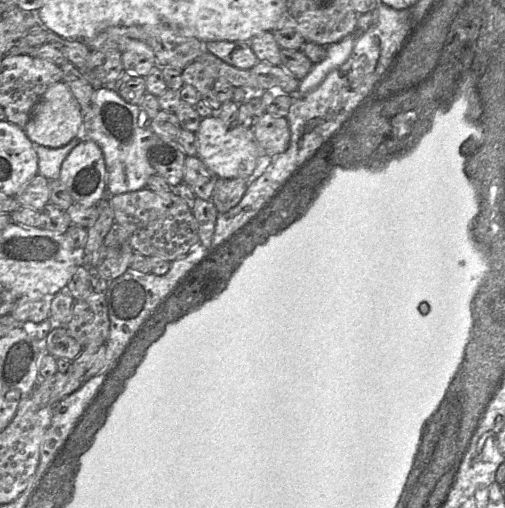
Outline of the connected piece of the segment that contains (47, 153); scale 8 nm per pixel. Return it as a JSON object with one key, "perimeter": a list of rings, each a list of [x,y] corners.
{"perimeter":[[[84,127],[67,144],[62,147],[47,147],[34,143],[34,148],[38,154],[38,173],[49,180],[59,179],[61,166],[70,151],[82,140],[88,139]]]}

